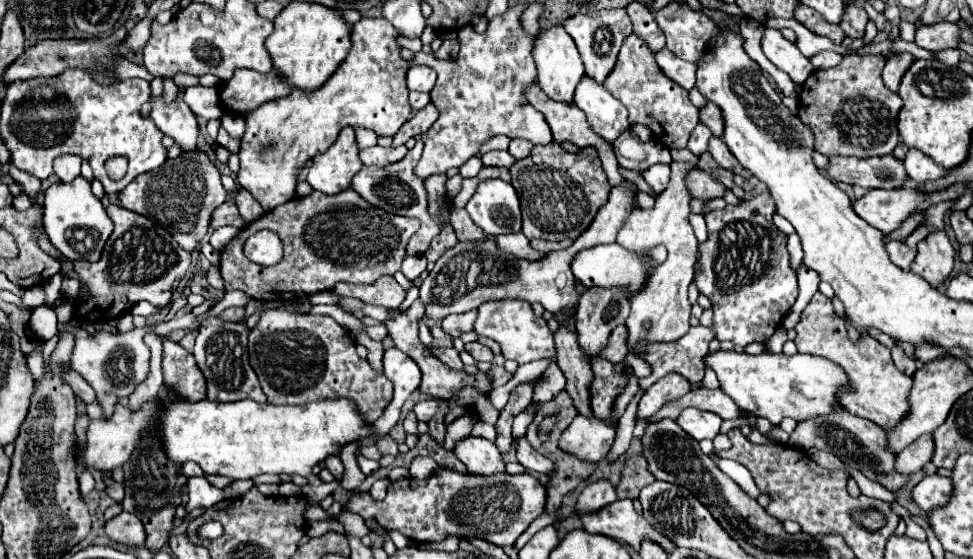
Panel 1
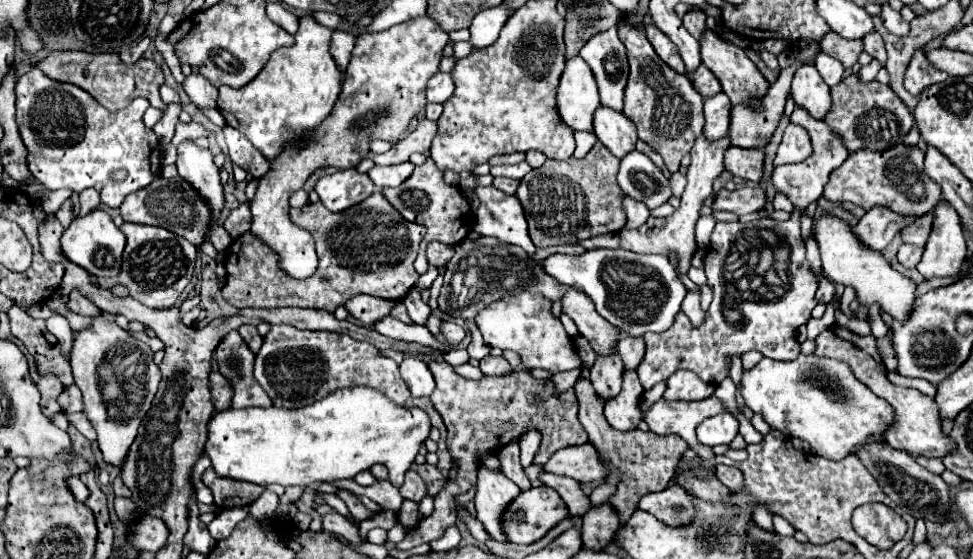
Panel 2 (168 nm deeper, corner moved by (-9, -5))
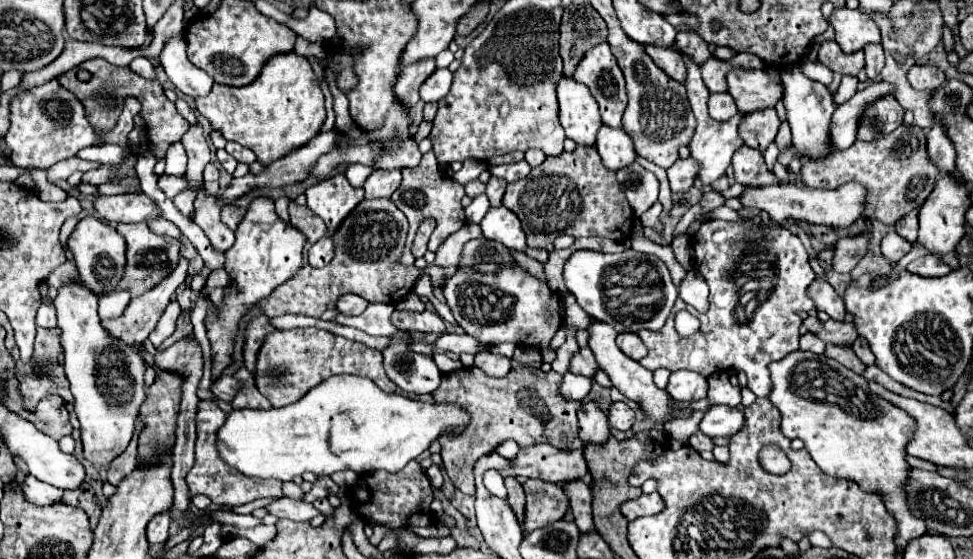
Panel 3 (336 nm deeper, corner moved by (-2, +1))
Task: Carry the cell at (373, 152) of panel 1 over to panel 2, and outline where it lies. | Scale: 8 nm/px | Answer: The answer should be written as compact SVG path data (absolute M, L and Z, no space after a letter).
M395 164L395 166L373 166L367 174L375 182L375 186L399 186L405 178L411 176L413 164Z

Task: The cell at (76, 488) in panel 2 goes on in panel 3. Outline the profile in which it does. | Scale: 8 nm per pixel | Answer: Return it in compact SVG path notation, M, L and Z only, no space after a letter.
M28 476L24 482L22 482L22 492L24 492L24 498L36 506L48 506L48 504L54 504L62 498L62 490L60 488L54 488L54 486L48 486L44 482L40 482L38 478L34 476Z

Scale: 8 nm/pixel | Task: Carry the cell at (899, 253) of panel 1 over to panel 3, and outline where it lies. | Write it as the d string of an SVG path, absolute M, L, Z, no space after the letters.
M892 232L892 234L886 234L886 236L882 238L880 248L882 248L882 254L884 254L884 258L886 258L888 262L898 262L904 254L910 252L912 246L910 246L902 236L898 236L896 232Z

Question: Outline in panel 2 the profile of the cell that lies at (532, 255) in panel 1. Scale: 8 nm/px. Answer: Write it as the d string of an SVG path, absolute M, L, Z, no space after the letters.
M623 248L587 250L581 256L551 254L549 258L541 260L541 266L559 282L575 286L591 296L597 312L619 330L625 330L629 336L667 330L687 294L687 288L679 280L669 258L661 254L637 254Z

